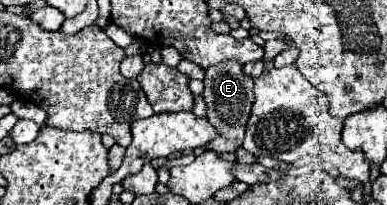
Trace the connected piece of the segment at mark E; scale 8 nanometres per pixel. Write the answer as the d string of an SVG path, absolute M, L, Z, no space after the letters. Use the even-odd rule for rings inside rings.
M227 60L215 66L209 66L205 70L205 78L203 78L205 90L203 90L203 98L207 104L207 120L219 130L219 138L215 138L209 148L215 152L235 152L241 144L243 144L243 134L245 134L245 124L249 120L251 114L251 106L253 106L253 80L251 76L247 76L243 72L243 64L239 64L237 60Z

